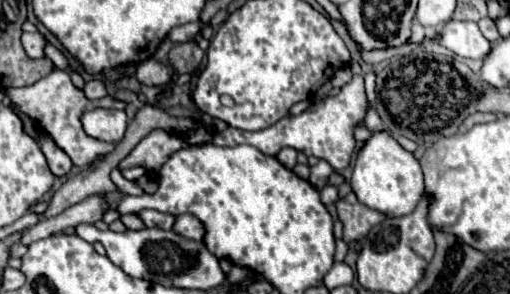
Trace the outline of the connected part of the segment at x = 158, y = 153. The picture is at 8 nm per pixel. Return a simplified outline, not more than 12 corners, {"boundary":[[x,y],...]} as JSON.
{"boundary":[[157,129],[121,161],[119,169],[143,165],[157,173],[181,147],[183,135]]}

